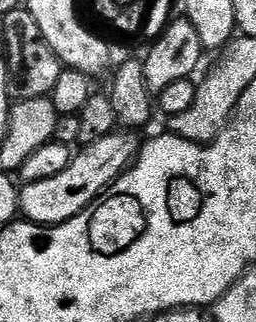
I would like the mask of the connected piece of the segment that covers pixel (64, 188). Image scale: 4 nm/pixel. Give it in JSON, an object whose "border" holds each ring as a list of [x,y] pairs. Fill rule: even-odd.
{"border":[[[123,128],[116,129],[114,134],[83,146],[80,154],[78,151],[72,157],[71,163],[62,172],[57,172],[57,176],[49,176],[49,180],[26,183],[19,191],[22,217],[39,226],[56,226],[80,214],[135,161],[141,145],[141,138],[135,134],[138,133],[128,132]]]}

